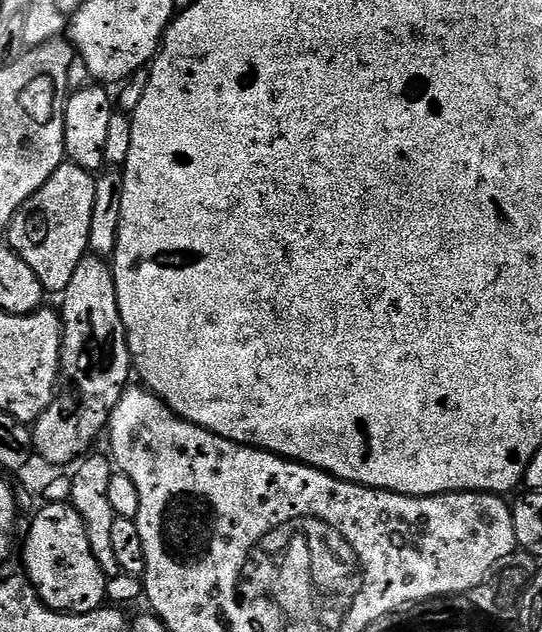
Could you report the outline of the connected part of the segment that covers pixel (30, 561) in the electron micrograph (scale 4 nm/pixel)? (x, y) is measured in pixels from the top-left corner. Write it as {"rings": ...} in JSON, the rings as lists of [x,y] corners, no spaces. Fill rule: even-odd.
{"rings":[[[47,502],[30,519],[31,527],[27,530],[27,539],[22,539],[23,566],[25,576],[33,583],[39,593],[39,599],[51,610],[60,614],[88,614],[100,609],[108,601],[107,581],[101,564],[97,564],[97,556],[93,556],[93,548],[89,546],[89,536],[85,532],[85,524],[81,516],[67,502]]]}

